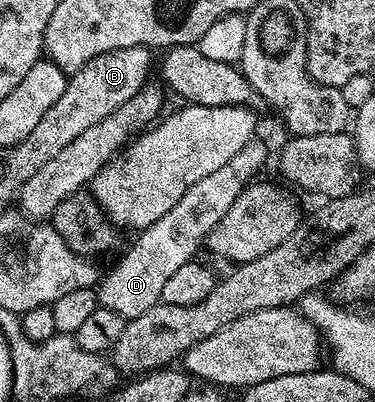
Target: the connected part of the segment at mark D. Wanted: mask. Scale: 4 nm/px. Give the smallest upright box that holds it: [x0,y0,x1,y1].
[96,139,268,319]

